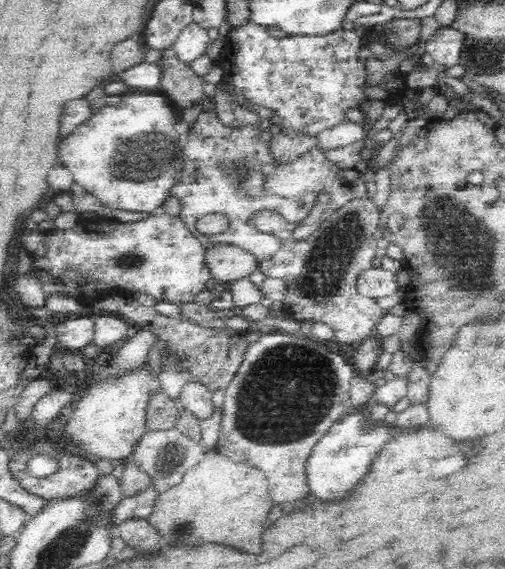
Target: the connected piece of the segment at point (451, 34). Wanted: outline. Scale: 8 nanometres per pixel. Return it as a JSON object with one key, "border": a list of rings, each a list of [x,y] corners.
{"border":[[[442,26],[426,41],[426,52],[433,57],[437,65],[453,67],[460,61],[465,39],[466,36],[459,30]]]}

